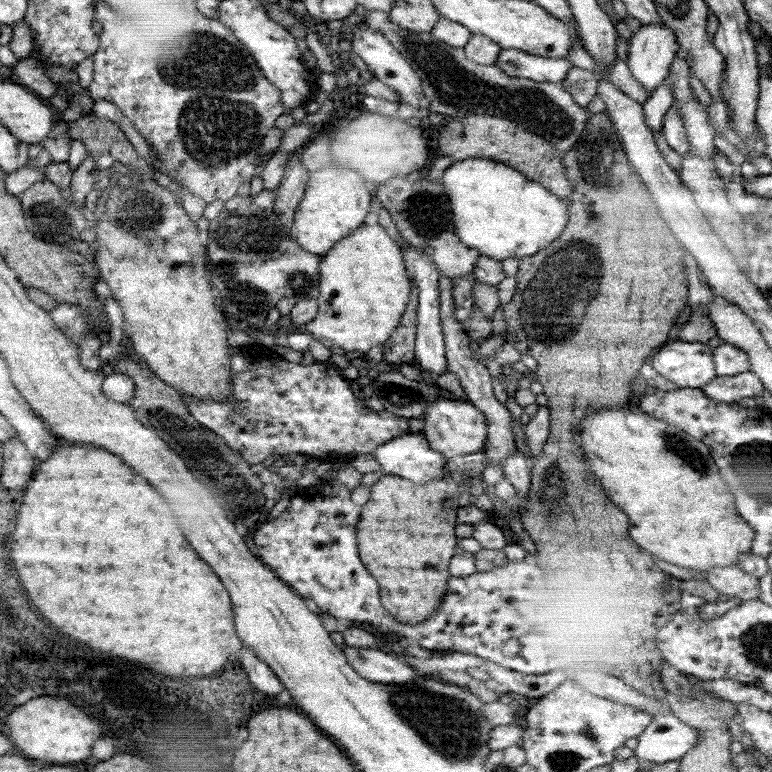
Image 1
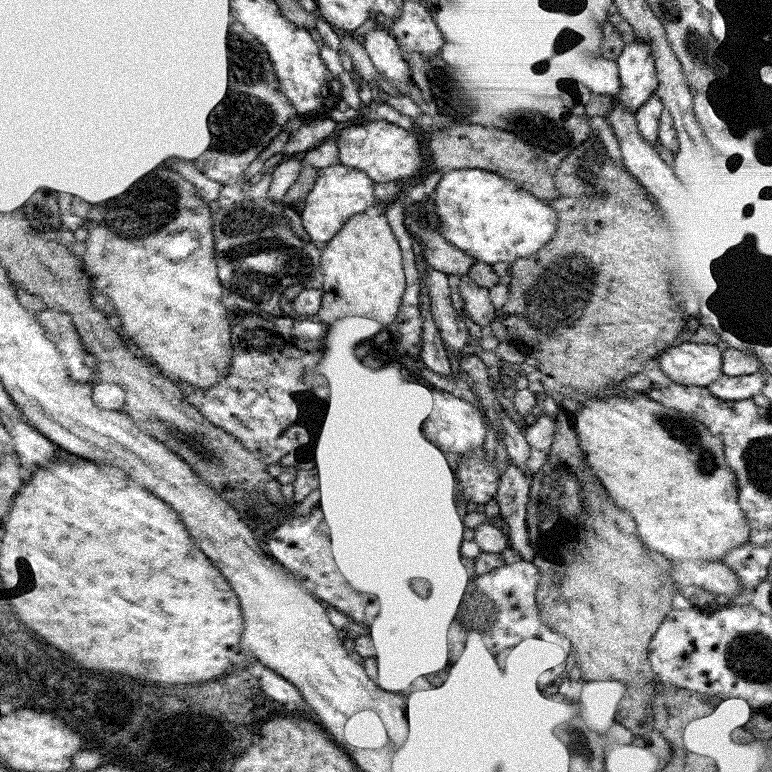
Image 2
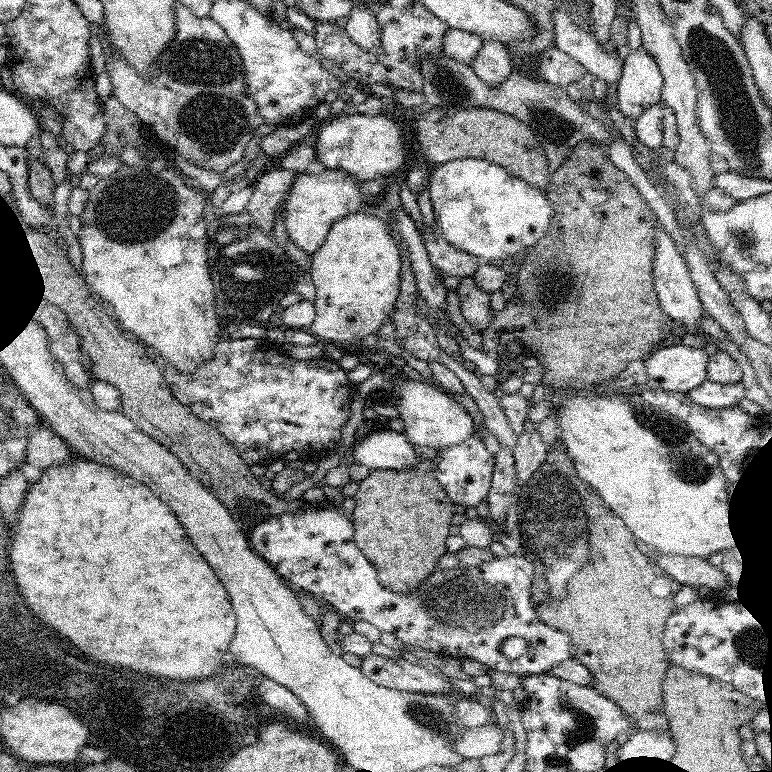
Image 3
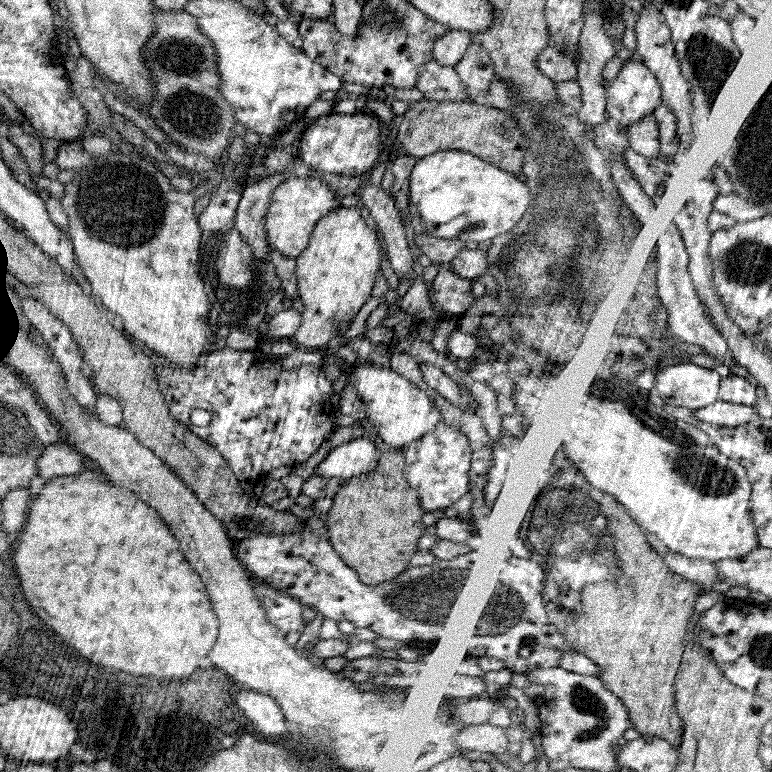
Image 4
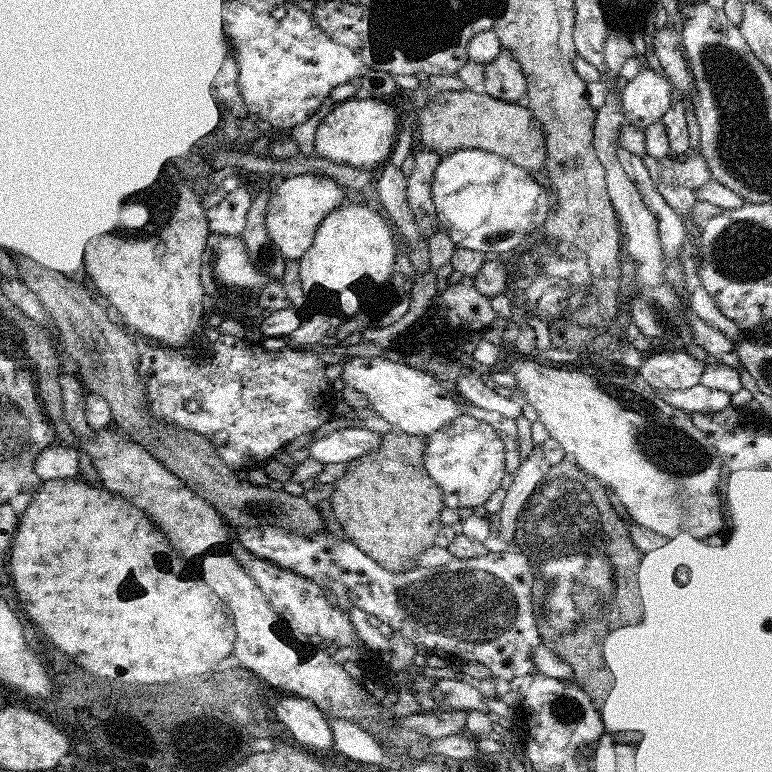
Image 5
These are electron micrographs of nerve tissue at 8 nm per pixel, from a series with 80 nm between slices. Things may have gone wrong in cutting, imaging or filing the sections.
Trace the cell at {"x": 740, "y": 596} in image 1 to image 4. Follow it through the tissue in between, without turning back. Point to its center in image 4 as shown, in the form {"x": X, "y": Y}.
{"x": 706, "y": 573}

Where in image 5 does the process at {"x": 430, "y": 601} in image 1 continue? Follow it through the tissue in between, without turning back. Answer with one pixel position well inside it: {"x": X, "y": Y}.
{"x": 390, "y": 506}

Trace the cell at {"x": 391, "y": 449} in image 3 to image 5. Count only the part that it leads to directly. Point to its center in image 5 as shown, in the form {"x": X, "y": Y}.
{"x": 346, "y": 445}

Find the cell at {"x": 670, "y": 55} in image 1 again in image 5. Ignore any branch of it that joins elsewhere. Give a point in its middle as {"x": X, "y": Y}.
{"x": 647, "y": 100}

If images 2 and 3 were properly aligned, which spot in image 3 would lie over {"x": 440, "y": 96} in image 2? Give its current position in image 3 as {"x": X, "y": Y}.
{"x": 437, "y": 81}

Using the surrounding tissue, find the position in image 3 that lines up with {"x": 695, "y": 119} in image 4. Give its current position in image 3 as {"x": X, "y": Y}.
{"x": 696, "y": 113}

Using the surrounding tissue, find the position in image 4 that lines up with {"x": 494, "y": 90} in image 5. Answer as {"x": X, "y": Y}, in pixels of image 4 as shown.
{"x": 464, "y": 96}

